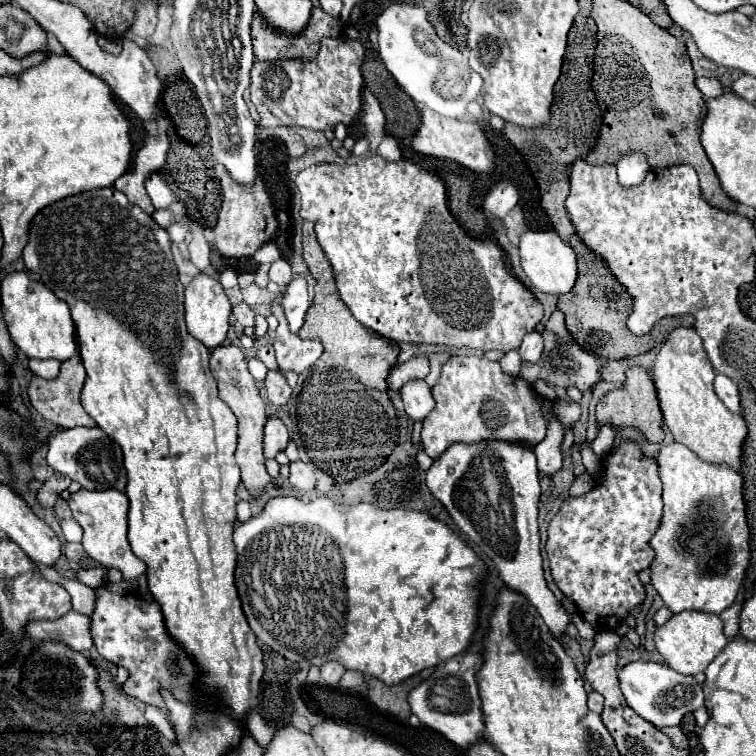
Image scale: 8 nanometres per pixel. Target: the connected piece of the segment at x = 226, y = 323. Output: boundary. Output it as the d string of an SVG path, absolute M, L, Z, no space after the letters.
M200 274L192 280L192 284L186 288L184 294L184 308L186 308L186 326L188 332L200 340L208 350L214 350L218 346L222 346L222 342L226 340L228 328L230 328L230 302L226 298L224 288L220 286L220 282L210 276L210 274Z

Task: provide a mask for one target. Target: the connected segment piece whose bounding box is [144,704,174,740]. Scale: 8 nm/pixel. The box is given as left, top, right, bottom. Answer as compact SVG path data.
M146 704L146 710L144 710L146 718L156 726L160 728L160 732L164 732L164 736L168 736L168 740L174 740L174 730L172 730L172 724L168 722L168 716L158 708L158 706L152 706L152 704Z

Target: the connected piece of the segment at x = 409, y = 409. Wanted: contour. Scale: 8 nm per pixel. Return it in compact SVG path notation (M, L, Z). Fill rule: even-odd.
M424 380L404 384L404 388L400 390L400 396L402 396L402 402L404 402L406 414L414 422L424 420L428 416L428 412L434 410L432 390L430 390L430 386Z

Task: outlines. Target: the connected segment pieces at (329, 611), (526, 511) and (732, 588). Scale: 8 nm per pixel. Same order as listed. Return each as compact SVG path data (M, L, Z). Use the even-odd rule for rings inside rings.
M280 496L272 498L262 514L250 518L246 524L234 526L234 544L238 550L236 586L240 592L242 608L248 616L248 624L260 642L280 652L290 662L308 660L314 666L322 666L326 660L338 660L346 670L360 670L362 674L380 678L384 684L398 684L410 678L412 674L418 674L424 668L430 668L438 662L446 662L448 658L464 652L476 630L478 596L480 596L478 584L484 576L484 564L458 534L454 534L444 522L438 522L424 512L404 510L404 508L382 510L374 504L346 506L330 498L316 498L312 502L302 502L292 496ZM340 556L344 562L342 582L340 582Z
M476 442L472 446L450 446L448 454L434 462L426 474L426 486L432 496L448 510L456 526L474 542L496 566L498 576L514 590L522 592L540 612L556 640L573 622L579 635L593 639L596 630L581 616L570 616L556 600L544 580L540 536L538 536L538 502L540 482L536 456L530 448L506 442Z
M680 442L664 444L656 456L656 464L658 464L660 480L664 484L664 494L662 494L664 512L656 534L650 538L650 546L654 550L654 560L650 564L650 578L652 578L650 584L656 588L656 592L672 612L700 610L700 612L720 614L734 602L750 560L750 546L748 546L750 532L746 526L742 476L726 464L704 462Z

